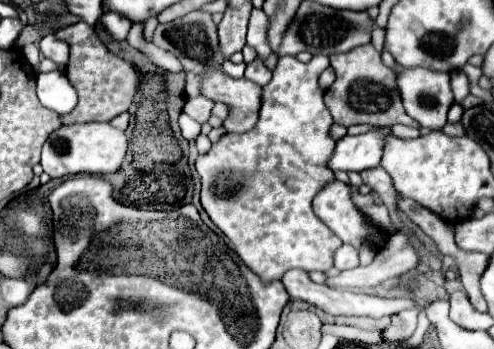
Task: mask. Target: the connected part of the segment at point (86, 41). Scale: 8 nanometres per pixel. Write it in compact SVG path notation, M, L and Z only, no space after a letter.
M76 22L72 26L66 26L54 34L56 38L64 40L70 46L70 62L66 66L66 76L78 90L78 106L70 112L60 116L62 124L76 124L76 122L110 122L118 114L126 112L134 100L134 94L138 92L140 74L138 70L112 54L102 40L98 38L96 30L84 22Z

